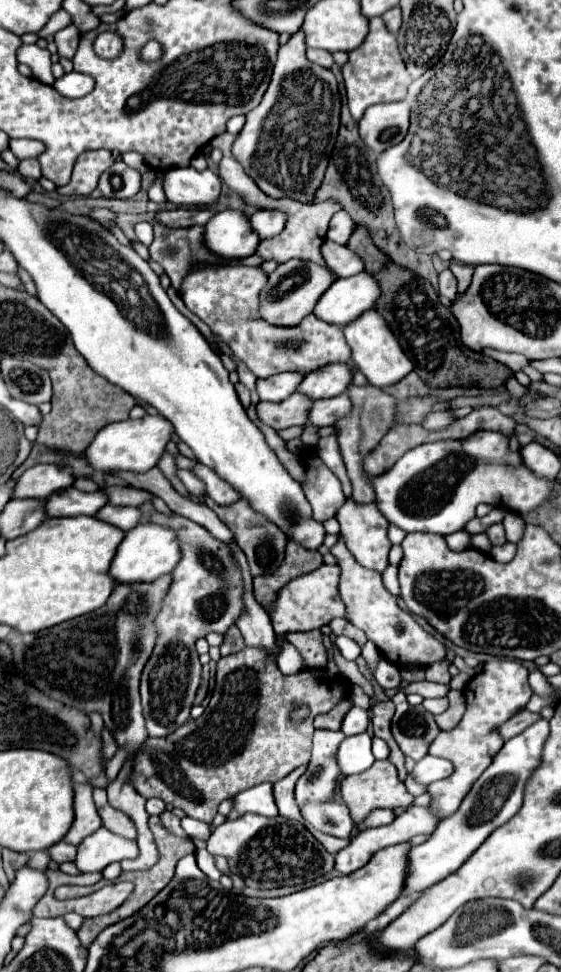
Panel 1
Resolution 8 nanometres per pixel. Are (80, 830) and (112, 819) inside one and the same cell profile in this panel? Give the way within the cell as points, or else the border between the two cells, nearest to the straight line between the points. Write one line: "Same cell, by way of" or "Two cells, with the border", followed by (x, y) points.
Two cells, with the border (93, 787), (93, 799), (96, 805), (96, 810), (98, 811), (99, 817), (101, 818), (103, 825)

